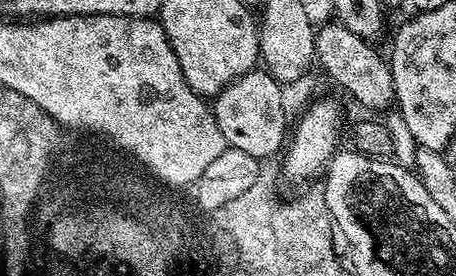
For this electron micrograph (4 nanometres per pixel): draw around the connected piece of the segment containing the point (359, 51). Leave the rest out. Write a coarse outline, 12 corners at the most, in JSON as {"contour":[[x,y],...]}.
{"contour":[[340,22],[316,29],[316,63],[370,113],[394,107],[386,57]]}

